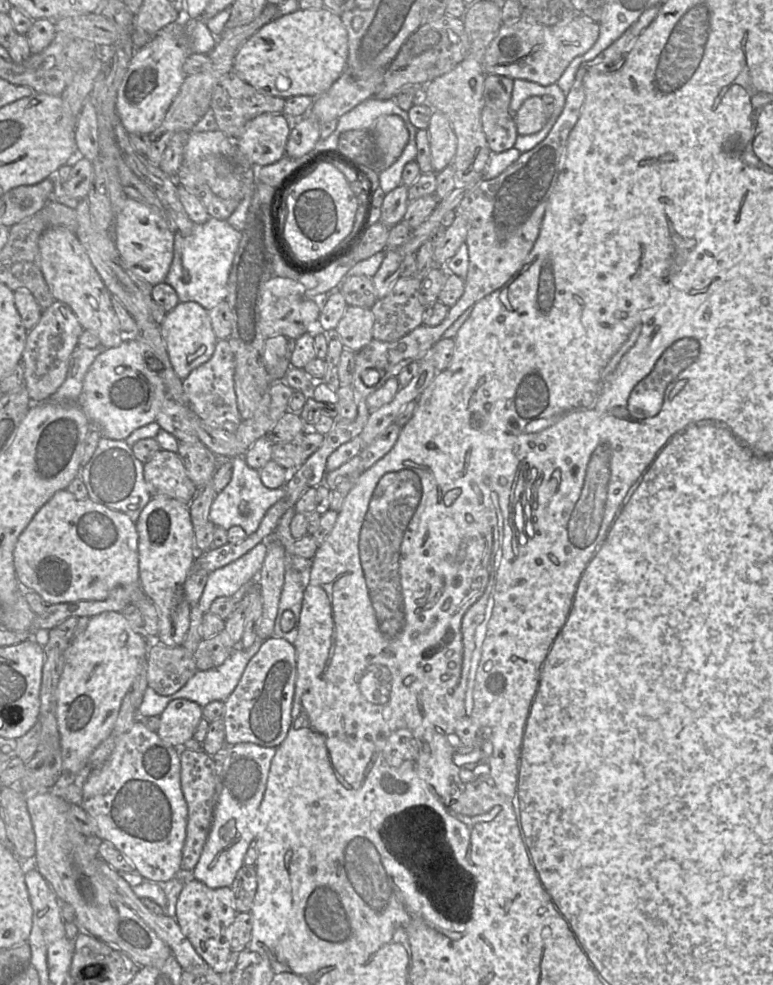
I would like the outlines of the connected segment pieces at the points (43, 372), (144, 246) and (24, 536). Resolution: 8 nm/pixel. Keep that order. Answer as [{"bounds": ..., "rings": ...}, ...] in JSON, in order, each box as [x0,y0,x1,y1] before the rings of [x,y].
[{"bounds":[22,300,83,402],"rings":[[[55,300],[42,311],[40,320],[28,331],[26,345],[22,354],[25,386],[32,402],[44,402],[66,379],[71,355],[83,332],[72,309],[64,302]]]},{"bounds":[115,198,174,286],"rings":[[[127,198],[115,218],[115,246],[122,260],[139,278],[152,286],[165,281],[174,255],[174,233],[161,213]]]},{"bounds":[14,489,140,605],"rings":[[[67,489],[59,490],[18,537],[14,548],[14,568],[21,586],[38,593],[48,605],[104,600],[116,586],[140,582],[136,523],[125,513],[96,503],[89,497],[77,499]]]}]

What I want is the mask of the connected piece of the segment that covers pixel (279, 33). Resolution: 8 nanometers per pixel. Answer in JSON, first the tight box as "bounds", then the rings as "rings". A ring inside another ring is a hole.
{"bounds":[233,9,348,99],"rings":[[[297,9],[277,16],[248,38],[234,56],[233,71],[257,91],[287,99],[306,95],[316,98],[327,92],[347,67],[348,32],[339,15],[321,9]]]}

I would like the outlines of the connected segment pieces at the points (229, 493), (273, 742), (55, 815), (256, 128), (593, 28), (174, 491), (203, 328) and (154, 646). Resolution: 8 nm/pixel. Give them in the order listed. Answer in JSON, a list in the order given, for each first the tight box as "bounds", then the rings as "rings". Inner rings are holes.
[{"bounds":[209,457,285,535],"rings":[[[218,457],[218,463],[223,459],[231,459],[232,475],[227,486],[216,494],[210,508],[209,519],[216,526],[228,530],[232,526],[240,526],[248,535],[253,534],[259,527],[267,510],[285,496],[285,488],[268,489],[260,479],[259,471],[248,466],[243,457]],[[242,501],[249,504],[250,513],[243,515],[239,511]]]},{"bounds":[224,636,296,748],"rings":[[[274,636],[265,640],[247,664],[238,685],[224,702],[226,745],[247,742],[277,748],[291,727],[296,678],[295,646]]]},{"bounds":[26,792,172,967],"rings":[[[55,792],[26,796],[26,804],[35,834],[35,868],[50,884],[57,897],[74,908],[75,923],[81,930],[126,954],[140,967],[161,967],[172,955],[138,914],[125,905],[115,892],[102,883],[95,869],[95,858],[102,839],[85,838],[69,819],[69,804]]]},{"bounds":[232,113,291,166],"rings":[[[263,113],[245,125],[241,136],[232,139],[254,166],[279,161],[285,154],[291,119],[284,113]]]},{"bounds":[483,13,599,86],"rings":[[[578,13],[565,23],[546,26],[521,17],[512,24],[502,24],[483,57],[486,75],[496,74],[511,79],[525,79],[542,86],[556,83],[571,61],[586,53],[599,37],[599,22]]]},{"bounds":[144,449,198,503],"rings":[[[160,449],[144,464],[144,479],[149,493],[190,503],[198,488],[189,478],[176,452]]]},{"bounds":[160,301,218,380],"rings":[[[193,301],[179,302],[174,309],[166,313],[160,324],[160,333],[164,339],[173,370],[181,380],[211,358],[218,341],[208,311]]]},{"bounds":[148,639,198,695],"rings":[[[149,639],[149,643],[148,686],[160,695],[172,695],[198,671],[194,653],[183,645],[168,647],[154,639]]]}]

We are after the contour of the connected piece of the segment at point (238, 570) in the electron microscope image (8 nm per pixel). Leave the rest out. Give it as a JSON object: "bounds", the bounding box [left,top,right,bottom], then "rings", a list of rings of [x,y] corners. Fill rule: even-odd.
{"bounds":[198,542,267,612],"rings":[[[260,542],[235,561],[208,573],[207,583],[198,602],[201,611],[208,612],[217,597],[232,597],[242,585],[256,581],[266,554],[267,543]]]}

